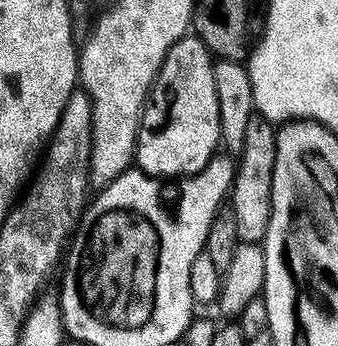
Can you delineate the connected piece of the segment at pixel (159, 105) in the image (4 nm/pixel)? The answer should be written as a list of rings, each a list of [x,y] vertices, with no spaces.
[[[193,34],[181,36],[168,50],[154,87],[146,97],[138,141],[134,147],[137,167],[155,178],[195,176],[219,151],[220,102],[216,102],[216,82],[212,82],[214,60],[209,50]]]

